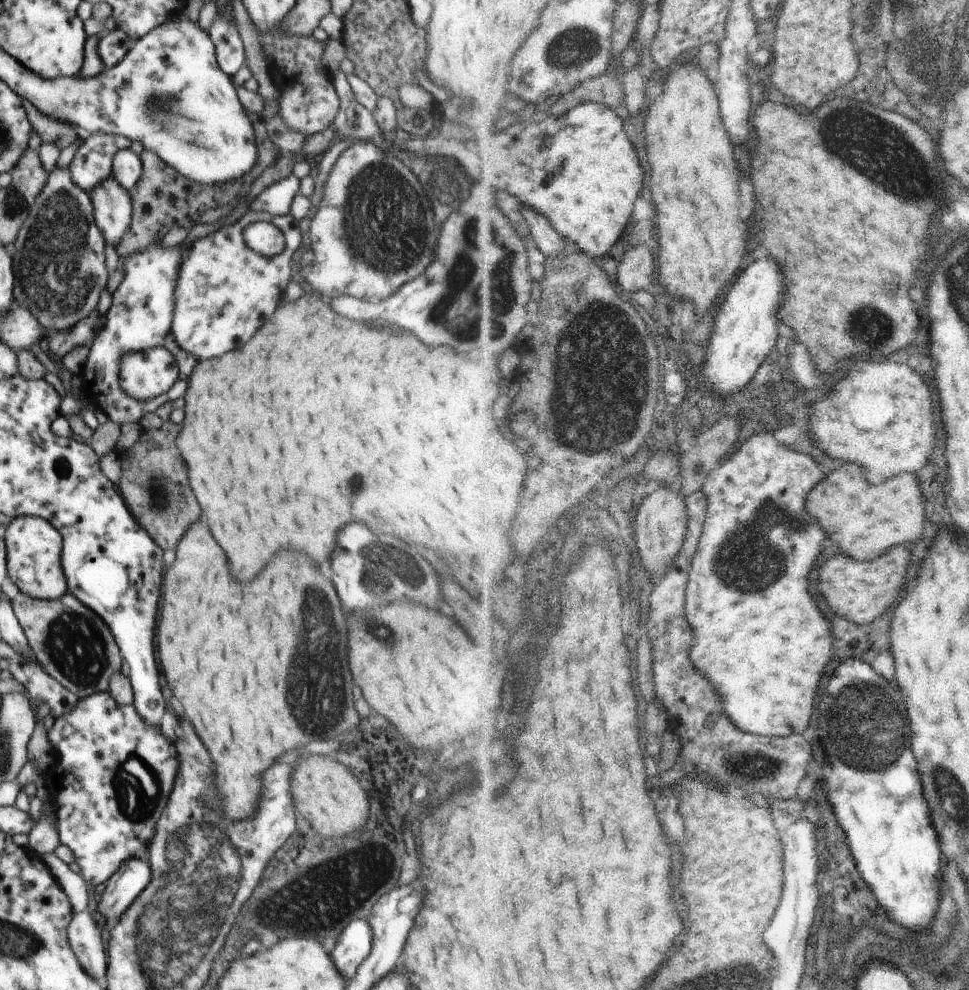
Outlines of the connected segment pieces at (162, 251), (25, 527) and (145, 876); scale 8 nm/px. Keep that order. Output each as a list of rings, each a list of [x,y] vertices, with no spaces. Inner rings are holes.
[[[181,243],[175,246],[150,244],[141,251],[130,253],[121,264],[124,278],[111,294],[112,303],[104,315],[103,330],[98,330],[93,340],[87,360],[80,372],[82,389],[87,403],[94,409],[105,413],[108,419],[120,426],[126,422],[140,421],[148,412],[156,412],[165,402],[182,399],[185,395],[189,376],[197,363],[197,356],[180,348],[171,331],[175,313],[175,288],[179,270],[185,258],[188,258],[191,245]],[[150,347],[167,348],[179,366],[179,377],[172,388],[163,395],[140,402],[129,397],[120,386],[119,366],[121,356],[126,352],[146,350]]]
[[[16,517],[6,526],[7,573],[20,591],[33,599],[54,600],[69,592],[61,563],[62,535],[43,518]]]
[[[146,858],[124,861],[99,890],[97,913],[102,916],[103,924],[107,920],[112,920],[112,918],[120,918],[134,902],[134,899],[148,886],[150,881],[151,868]]]

